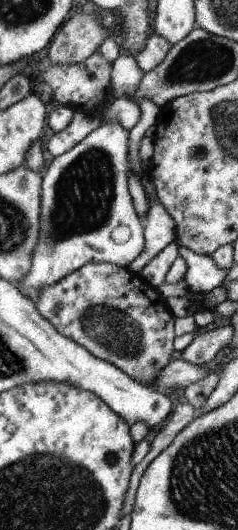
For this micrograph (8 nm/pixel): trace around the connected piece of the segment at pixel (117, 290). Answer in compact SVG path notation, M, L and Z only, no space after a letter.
M109 262L86 263L81 269L71 272L46 288L36 306L39 313L46 317L59 333L87 348L95 357L110 361L130 378L143 382L146 386L149 386L157 372L162 370L162 367L165 368L171 359L176 317L169 309L167 298L137 273L122 266Z

